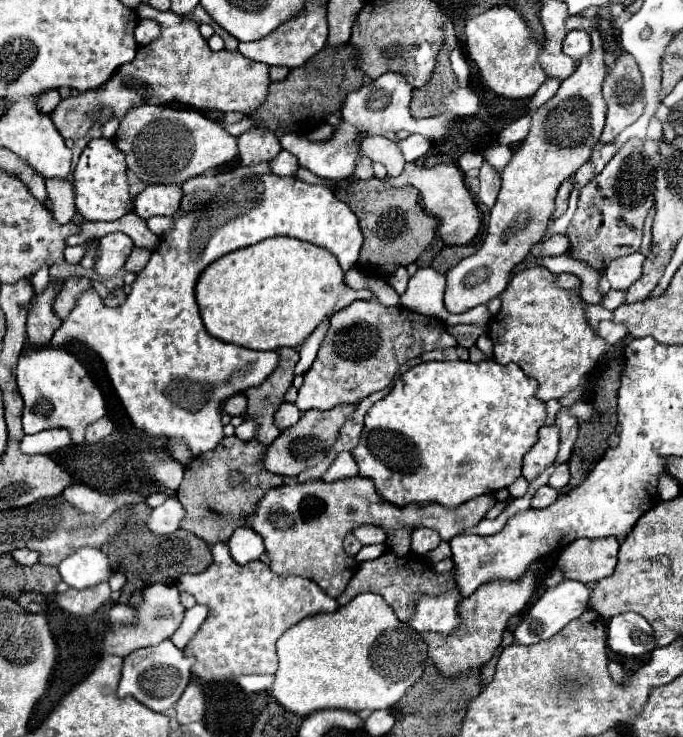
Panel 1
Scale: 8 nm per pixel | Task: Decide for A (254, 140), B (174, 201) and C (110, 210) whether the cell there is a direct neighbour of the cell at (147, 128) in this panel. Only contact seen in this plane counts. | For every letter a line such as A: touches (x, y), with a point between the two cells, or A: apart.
A: touches (237, 148)
B: touches (164, 183)
C: touches (122, 153)

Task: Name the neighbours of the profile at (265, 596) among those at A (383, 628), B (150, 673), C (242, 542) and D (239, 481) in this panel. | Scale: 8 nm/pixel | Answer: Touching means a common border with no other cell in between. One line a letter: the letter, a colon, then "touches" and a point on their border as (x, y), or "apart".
A: touches (291, 627)
B: touches (189, 654)
C: touches (234, 559)
D: touches (218, 542)

